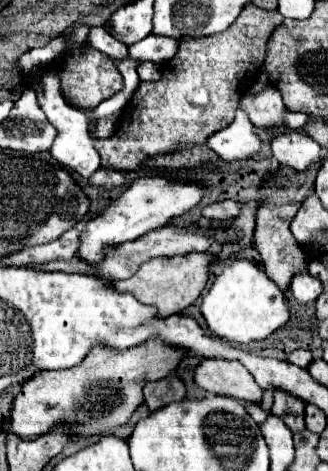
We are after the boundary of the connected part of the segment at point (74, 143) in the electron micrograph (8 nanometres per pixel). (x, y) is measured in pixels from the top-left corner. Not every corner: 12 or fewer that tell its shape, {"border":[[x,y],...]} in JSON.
{"border":[[57,74],[33,88],[55,126],[49,154],[89,178],[101,166],[89,124],[93,114],[69,106]]}

